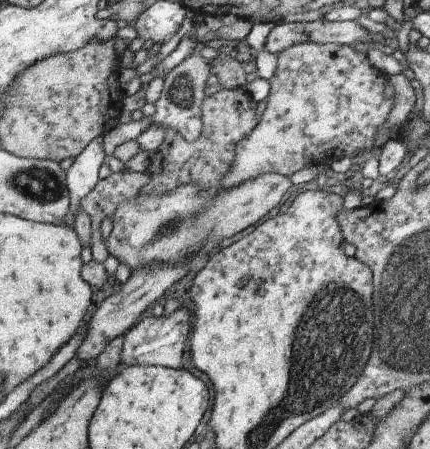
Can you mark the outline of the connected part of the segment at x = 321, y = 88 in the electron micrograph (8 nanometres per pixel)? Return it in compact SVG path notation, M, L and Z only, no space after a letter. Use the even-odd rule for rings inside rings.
M304 41L290 45L288 49L280 51L277 57L276 71L269 79L266 109L262 111L252 131L238 141L232 165L213 191L230 189L246 179L270 172L289 178L308 164L330 165L342 157L353 158L360 151L368 152L368 149L373 149L376 131L382 127L394 105L393 97L384 95L387 77L374 69L365 55L354 51L349 45L336 43L320 45Z

